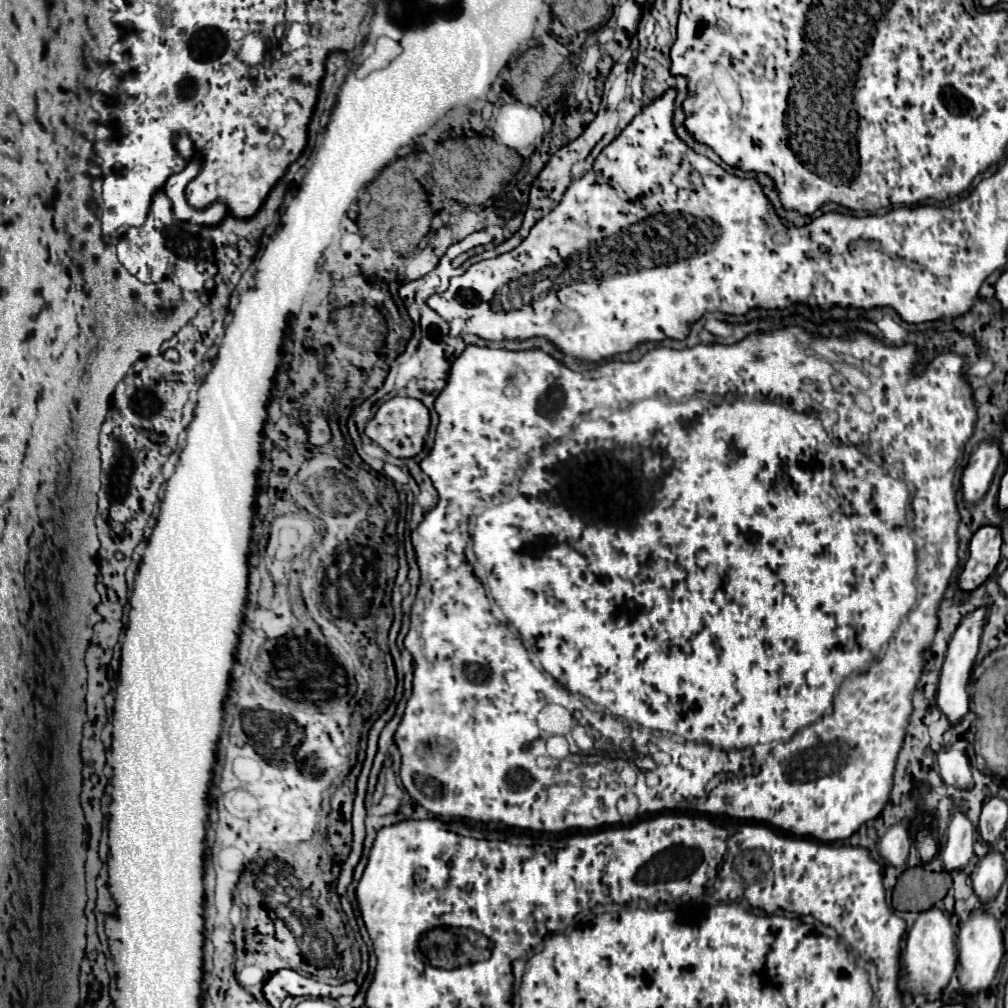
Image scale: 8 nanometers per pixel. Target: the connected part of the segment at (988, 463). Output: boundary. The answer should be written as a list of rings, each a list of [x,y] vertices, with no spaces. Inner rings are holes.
[[[984,441],[970,455],[962,473],[962,497],[968,505],[976,505],[988,493],[992,475],[1000,461],[1000,449],[992,441]]]

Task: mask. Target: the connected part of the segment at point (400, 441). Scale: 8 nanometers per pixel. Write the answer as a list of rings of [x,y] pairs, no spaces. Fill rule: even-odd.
[[[392,397],[390,401],[386,401],[378,407],[378,413],[366,425],[364,433],[374,443],[378,443],[382,449],[386,449],[392,457],[410,459],[422,451],[428,429],[430,429],[430,413],[424,403],[420,403],[418,399],[412,399],[412,397]]]

